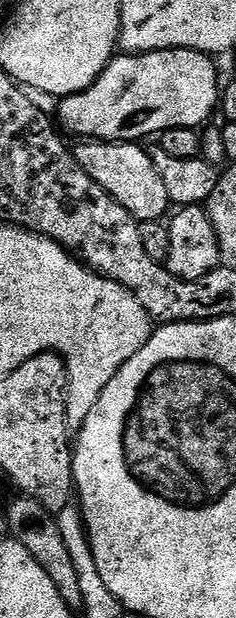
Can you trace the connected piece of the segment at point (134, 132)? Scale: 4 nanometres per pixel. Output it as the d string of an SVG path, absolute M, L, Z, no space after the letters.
M162 49L156 53L137 53L134 55L116 55L103 68L103 74L87 89L74 93L72 97L62 98L58 102L57 121L64 130L68 129L75 139L93 141L129 141L142 142L142 137L154 138L173 127L196 128L199 117L207 117L217 109L217 89L219 73L210 56L192 49Z

